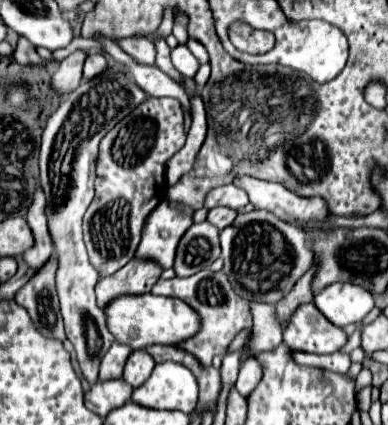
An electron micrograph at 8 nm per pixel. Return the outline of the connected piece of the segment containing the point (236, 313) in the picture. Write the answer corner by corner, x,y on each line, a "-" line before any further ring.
209,268
189,276
189,278
171,278
171,280
159,280
155,288
151,290
153,294
163,294
163,296
173,296
181,298
187,302
199,316
201,316
201,330
199,334
187,338
185,342
179,342
177,348
193,354
203,366
211,366
213,356
223,356
227,354
227,348
231,340
243,330
251,328
251,312
247,310
247,300
237,296
223,272
211,272

